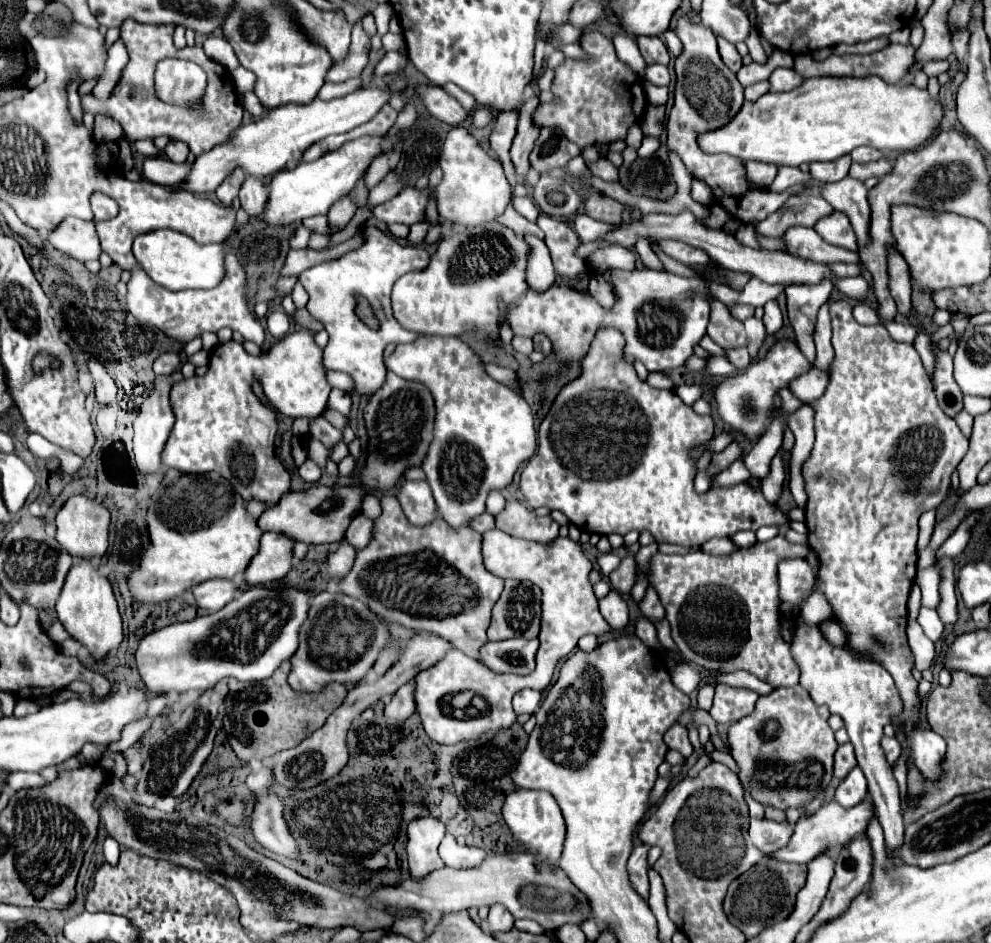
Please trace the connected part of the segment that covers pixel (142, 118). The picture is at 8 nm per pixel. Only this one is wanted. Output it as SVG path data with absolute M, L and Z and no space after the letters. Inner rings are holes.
M125 20L121 24L121 40L131 60L123 68L121 78L115 84L107 100L99 100L93 94L85 94L81 96L81 108L83 112L91 112L93 116L103 114L107 118L113 118L115 122L121 124L125 136L133 142L143 140L143 138L169 136L169 138L187 142L191 152L199 156L227 142L235 134L235 130L241 126L243 108L237 104L235 84L227 68L211 60L203 50L187 50L187 48L177 50L173 46L173 30L175 30L175 24L141 24L137 20ZM163 58L185 58L185 60L197 62L207 72L207 92L203 96L203 110L175 108L175 106L167 106L161 100L157 100L155 90L153 90L153 70L155 70L155 64Z

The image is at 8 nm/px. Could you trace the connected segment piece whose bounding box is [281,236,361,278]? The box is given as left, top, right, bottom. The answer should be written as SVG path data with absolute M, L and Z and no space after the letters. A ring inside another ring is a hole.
M355 236L355 238L351 238L351 240L347 240L347 242L339 244L339 246L335 246L331 250L311 250L311 248L289 250L287 260L285 260L283 268L281 268L281 276L283 278L287 278L287 276L295 276L297 278L303 270L307 270L307 268L311 268L311 266L315 266L315 264L319 264L323 260L331 260L335 256L341 256L343 252L349 252L351 248L355 248L359 244L361 244L361 238Z

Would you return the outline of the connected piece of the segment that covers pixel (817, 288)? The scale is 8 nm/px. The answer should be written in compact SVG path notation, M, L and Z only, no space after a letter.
M821 280L819 284L795 284L785 290L787 294L787 314L791 326L795 330L795 338L799 348L807 360L815 360L815 344L813 344L813 328L817 320L819 308L829 300L831 294L831 280Z

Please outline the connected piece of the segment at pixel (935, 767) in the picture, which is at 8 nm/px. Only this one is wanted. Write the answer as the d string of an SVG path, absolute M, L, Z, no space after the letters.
M915 726L907 734L907 742L911 746L913 764L921 770L921 774L937 780L941 776L939 764L945 754L945 740L937 732L933 732L931 728Z

